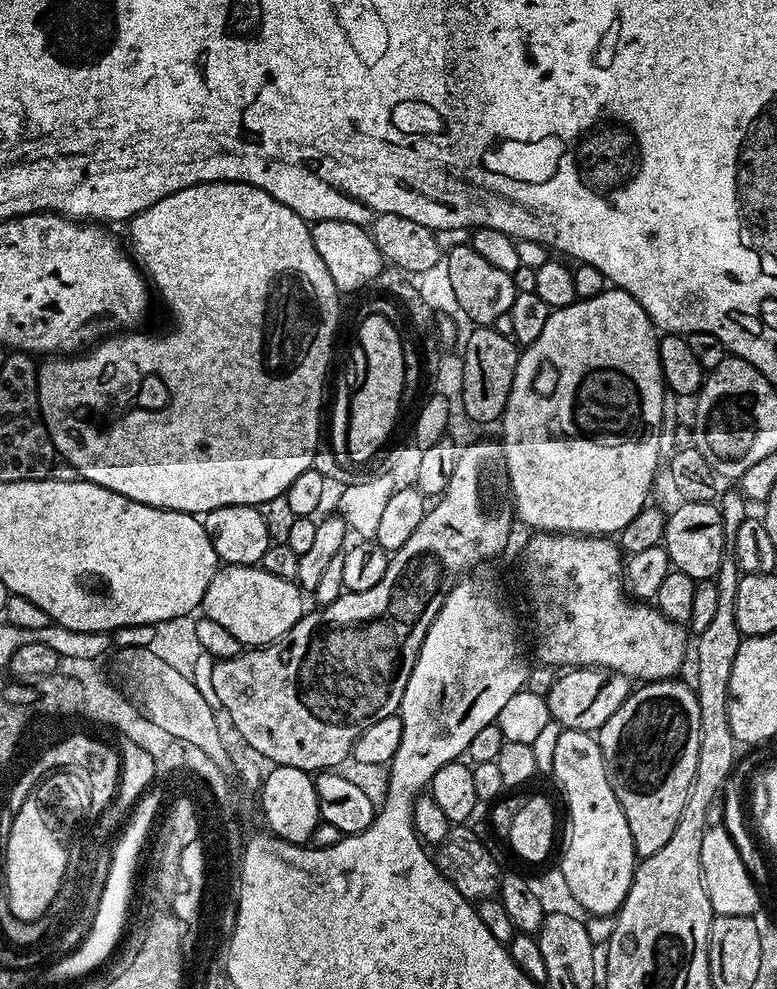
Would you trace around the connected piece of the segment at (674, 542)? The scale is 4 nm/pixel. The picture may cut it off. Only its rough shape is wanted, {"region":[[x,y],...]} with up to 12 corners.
{"region":[[680,502],[662,547],[675,571],[711,580],[726,555],[712,502]]}

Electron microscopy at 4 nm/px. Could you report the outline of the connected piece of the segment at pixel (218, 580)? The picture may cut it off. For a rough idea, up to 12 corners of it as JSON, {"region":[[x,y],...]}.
{"region":[[224,564],[202,616],[241,646],[280,639],[305,615],[295,579]]}

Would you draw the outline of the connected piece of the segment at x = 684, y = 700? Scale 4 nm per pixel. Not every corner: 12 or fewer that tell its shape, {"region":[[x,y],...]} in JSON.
{"region":[[680,678],[633,687],[598,729],[637,857],[694,782],[700,715]]}

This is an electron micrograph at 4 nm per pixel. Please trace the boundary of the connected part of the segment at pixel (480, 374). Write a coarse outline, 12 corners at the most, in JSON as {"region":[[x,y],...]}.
{"region":[[491,326],[462,345],[464,412],[499,421],[518,348]]}

